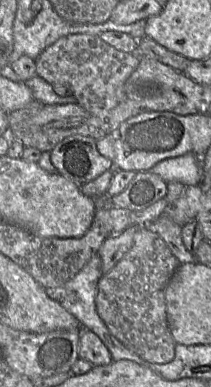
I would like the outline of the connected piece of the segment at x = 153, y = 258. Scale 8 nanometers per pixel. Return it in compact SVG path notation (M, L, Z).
M139 227L130 250L99 279L95 299L99 316L127 349L146 361L165 364L174 359L176 342L167 321L165 292L180 264L156 232Z

